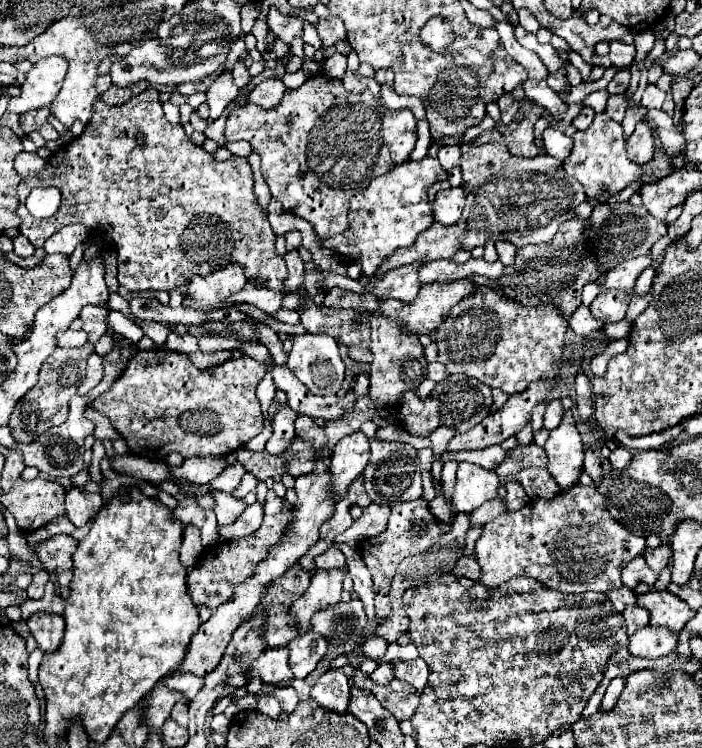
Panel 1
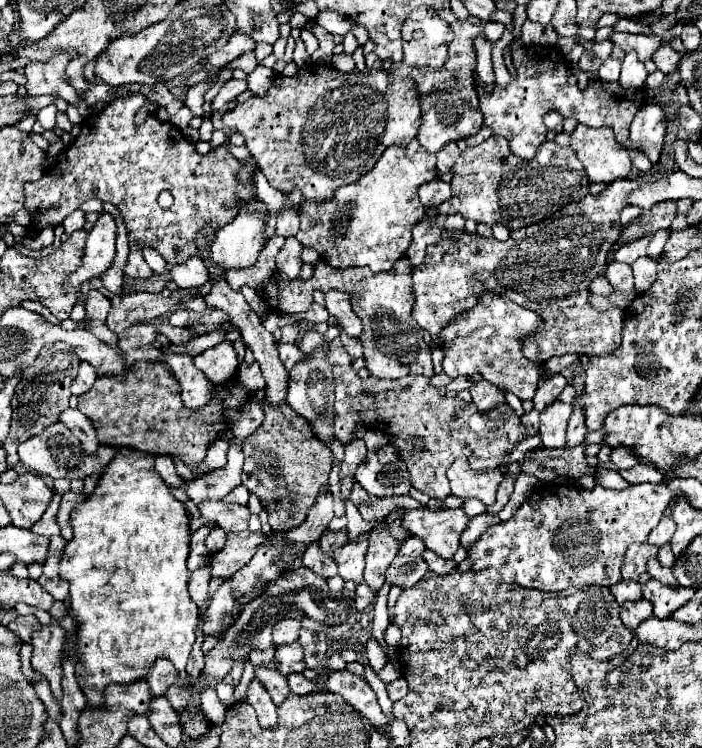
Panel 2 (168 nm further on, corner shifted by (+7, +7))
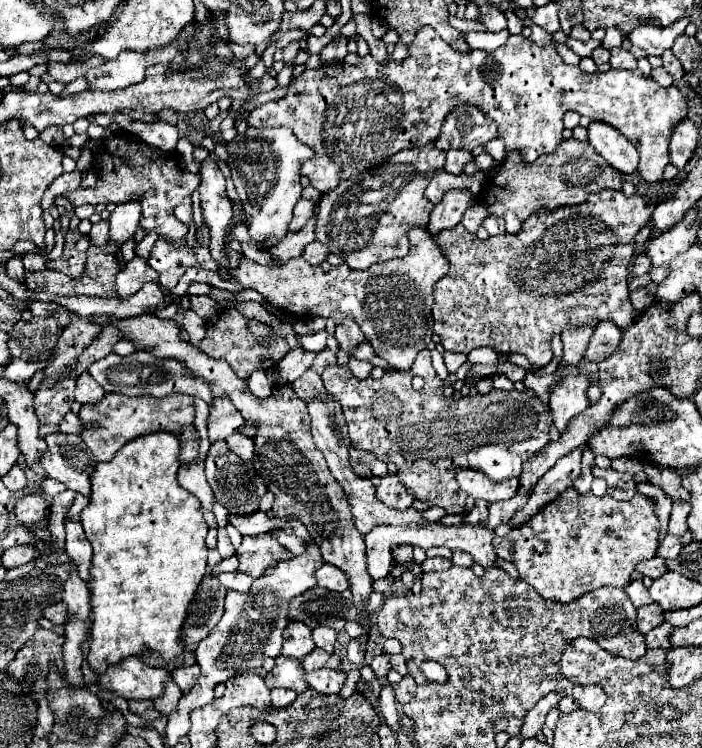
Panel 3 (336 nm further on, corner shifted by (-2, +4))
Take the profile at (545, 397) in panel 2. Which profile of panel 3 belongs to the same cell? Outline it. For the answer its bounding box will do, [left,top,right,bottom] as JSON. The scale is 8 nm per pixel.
[549,324,593,392]

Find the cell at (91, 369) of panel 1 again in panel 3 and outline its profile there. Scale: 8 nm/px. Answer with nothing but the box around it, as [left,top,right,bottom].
[75,372,105,404]

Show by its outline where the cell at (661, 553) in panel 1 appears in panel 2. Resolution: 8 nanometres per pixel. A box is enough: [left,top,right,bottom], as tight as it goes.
[648,515,676,547]

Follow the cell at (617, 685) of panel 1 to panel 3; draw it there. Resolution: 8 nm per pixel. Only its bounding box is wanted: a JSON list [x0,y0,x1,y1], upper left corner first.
[645,622,673,650]

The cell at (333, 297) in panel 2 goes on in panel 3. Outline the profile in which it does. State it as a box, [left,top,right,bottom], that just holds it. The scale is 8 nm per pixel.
[335,318,365,352]

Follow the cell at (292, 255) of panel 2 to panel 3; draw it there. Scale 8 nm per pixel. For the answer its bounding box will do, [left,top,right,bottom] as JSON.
[303,242,327,266]

